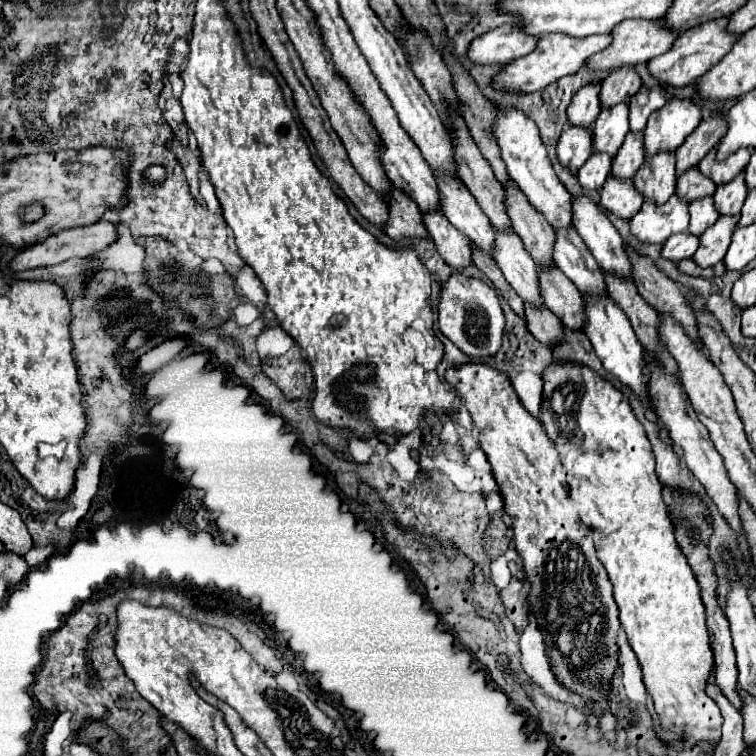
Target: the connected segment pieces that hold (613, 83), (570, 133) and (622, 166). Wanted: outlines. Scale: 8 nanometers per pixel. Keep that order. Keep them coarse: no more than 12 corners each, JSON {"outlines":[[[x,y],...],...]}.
{"outlines":[[[634,66],[602,82],[602,108],[628,102],[642,86]],[[568,126],[558,142],[558,158],[578,170],[594,152],[584,126]],[[628,132],[612,162],[616,178],[632,178],[646,160],[644,132]]]}

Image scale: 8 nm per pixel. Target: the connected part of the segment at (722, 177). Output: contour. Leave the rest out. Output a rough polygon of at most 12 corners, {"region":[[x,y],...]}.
{"region":[[716,148],[698,164],[716,184],[730,182],[748,166],[750,148],[716,160]]}

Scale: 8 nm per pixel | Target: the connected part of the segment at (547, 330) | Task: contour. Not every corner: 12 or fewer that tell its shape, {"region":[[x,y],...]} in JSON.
{"region":[[524,302],[528,330],[542,344],[562,340],[560,318]]}

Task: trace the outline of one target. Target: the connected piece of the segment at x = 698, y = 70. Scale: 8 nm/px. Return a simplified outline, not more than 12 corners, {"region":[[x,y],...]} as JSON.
{"region":[[728,16],[694,26],[650,60],[660,84],[686,86],[738,42]]}

